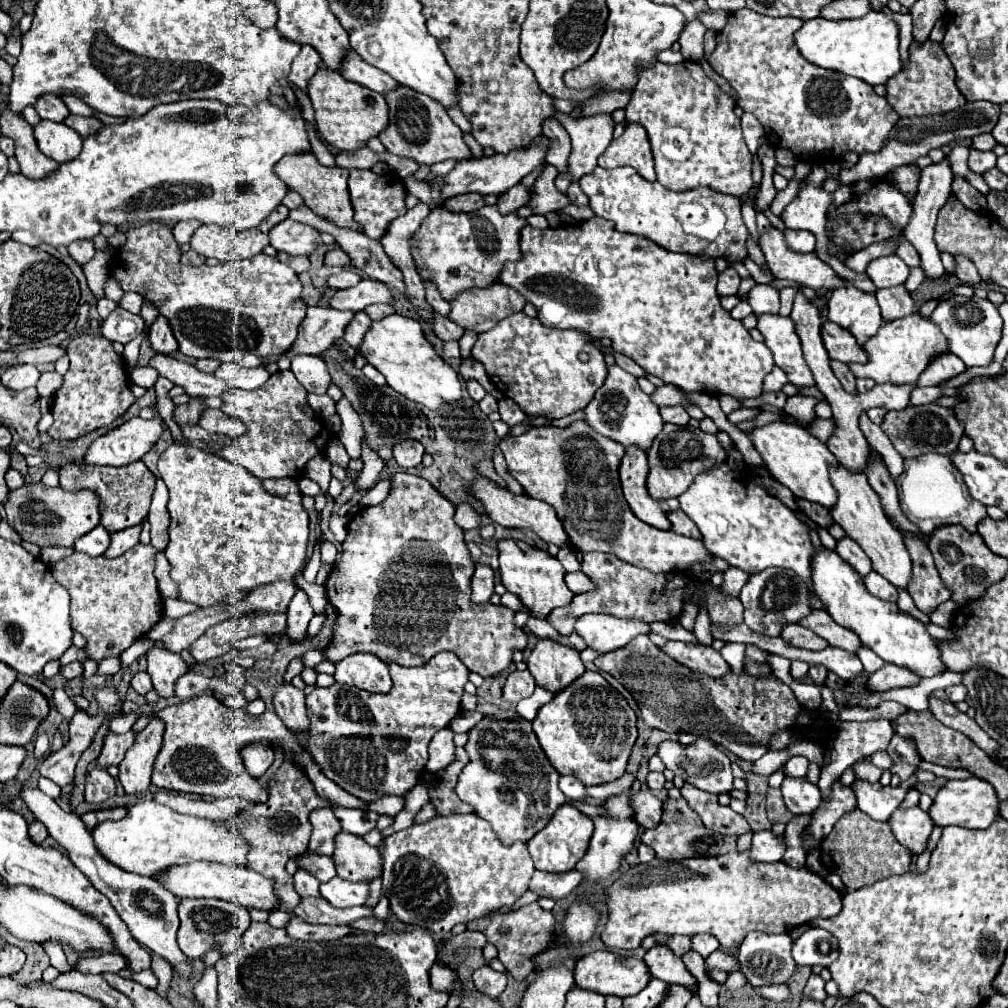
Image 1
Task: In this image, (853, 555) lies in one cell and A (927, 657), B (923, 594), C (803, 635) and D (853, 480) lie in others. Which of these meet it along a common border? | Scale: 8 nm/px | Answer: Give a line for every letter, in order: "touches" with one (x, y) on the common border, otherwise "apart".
A: touches (848, 563)
B: apart
C: apart
D: touches (860, 548)

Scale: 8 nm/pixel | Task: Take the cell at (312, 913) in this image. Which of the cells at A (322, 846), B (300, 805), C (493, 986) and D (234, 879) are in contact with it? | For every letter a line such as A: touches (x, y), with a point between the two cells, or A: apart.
A: apart
B: touches (295, 906)
C: apart
D: apart

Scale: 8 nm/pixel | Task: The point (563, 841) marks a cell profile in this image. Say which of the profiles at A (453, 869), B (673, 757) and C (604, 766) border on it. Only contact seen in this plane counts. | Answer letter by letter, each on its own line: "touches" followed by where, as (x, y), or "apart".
A: touches (530, 855)
B: apart
C: apart

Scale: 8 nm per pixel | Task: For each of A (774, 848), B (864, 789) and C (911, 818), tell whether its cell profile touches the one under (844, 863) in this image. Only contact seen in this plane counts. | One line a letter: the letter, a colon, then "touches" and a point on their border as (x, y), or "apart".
A: apart
B: touches (870, 816)
C: touches (898, 840)

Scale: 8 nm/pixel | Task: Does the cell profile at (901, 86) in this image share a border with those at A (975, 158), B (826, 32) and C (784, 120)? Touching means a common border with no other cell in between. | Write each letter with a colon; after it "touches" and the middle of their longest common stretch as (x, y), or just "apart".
A: apart
B: touches (895, 74)
C: touches (891, 107)

